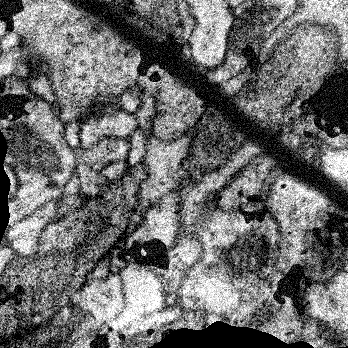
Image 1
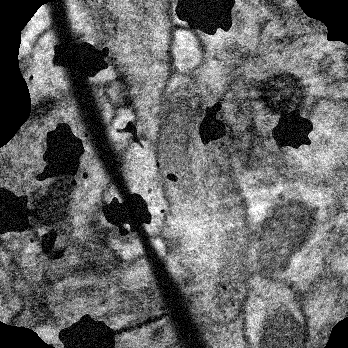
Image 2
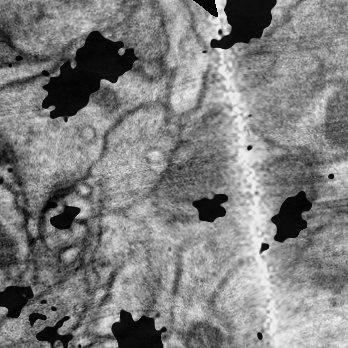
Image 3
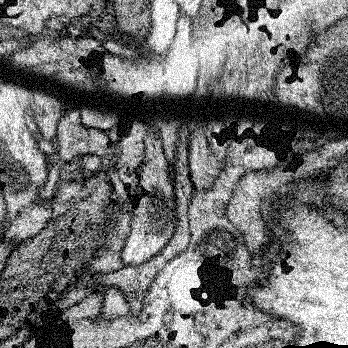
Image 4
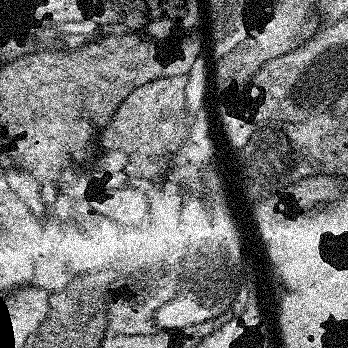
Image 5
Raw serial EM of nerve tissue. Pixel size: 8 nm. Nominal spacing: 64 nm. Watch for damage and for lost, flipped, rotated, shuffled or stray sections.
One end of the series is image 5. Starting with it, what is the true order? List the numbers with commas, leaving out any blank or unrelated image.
5, 4, 3, 1, 2

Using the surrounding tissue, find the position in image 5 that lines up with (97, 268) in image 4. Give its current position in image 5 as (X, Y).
(120, 332)

